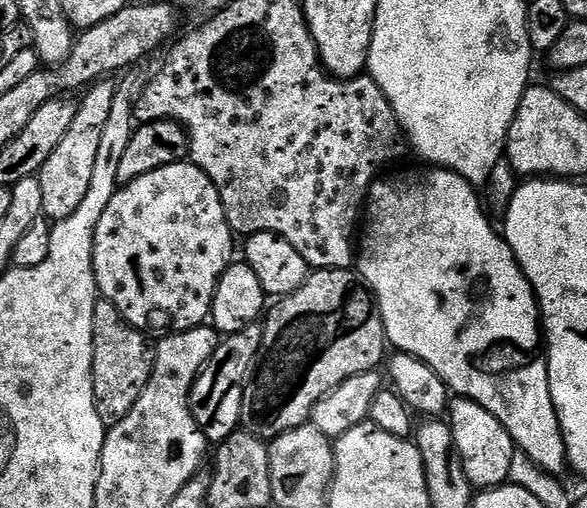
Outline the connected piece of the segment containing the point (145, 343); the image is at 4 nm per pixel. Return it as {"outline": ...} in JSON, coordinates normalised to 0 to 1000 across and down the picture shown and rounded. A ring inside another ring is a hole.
{"outline":[[[177,585],[167,587],[162,600],[162,624],[155,632],[158,650],[158,772],[162,774],[162,805],[169,813],[169,829],[179,843],[194,841],[223,805],[230,805],[230,789],[237,789],[237,774],[250,766],[250,750],[257,750],[261,732],[262,677],[254,677],[256,661],[233,652]]]}

